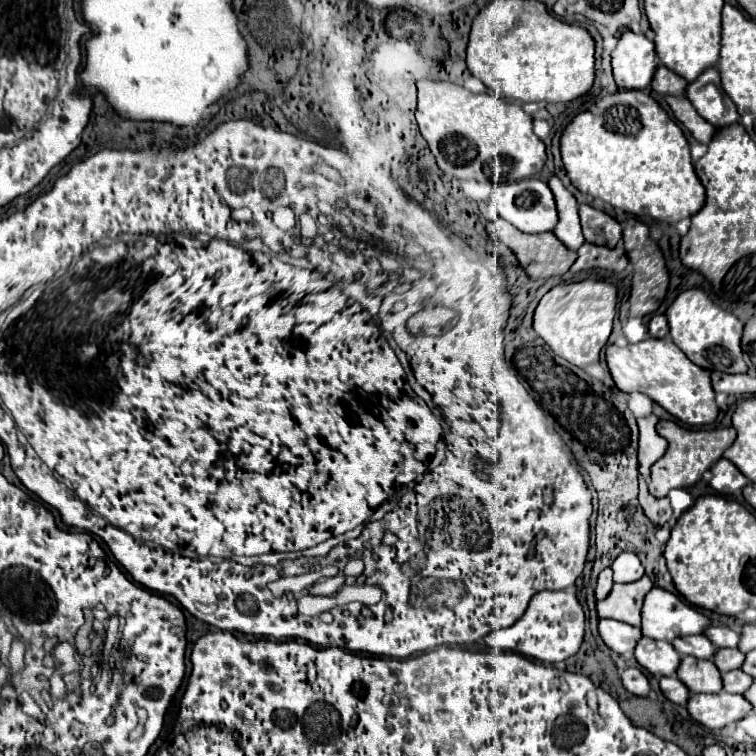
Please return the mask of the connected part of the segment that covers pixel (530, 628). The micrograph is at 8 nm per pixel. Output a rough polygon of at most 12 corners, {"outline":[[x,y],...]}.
{"outline":[[572,590],[538,592],[484,640],[544,664],[574,656],[584,610]]}

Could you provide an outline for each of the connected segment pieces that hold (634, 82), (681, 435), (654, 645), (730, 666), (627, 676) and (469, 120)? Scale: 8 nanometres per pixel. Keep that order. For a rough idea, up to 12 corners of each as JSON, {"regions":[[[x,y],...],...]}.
{"regions":[[[624,32],[612,52],[614,80],[644,90],[656,50],[644,34]],[[658,422],[668,440],[650,494],[690,488],[722,458],[736,430]],[[638,642],[634,656],[654,676],[674,676],[682,658],[670,642]],[[720,648],[714,664],[720,672],[740,668],[744,654],[732,648]],[[640,668],[622,672],[624,688],[634,696],[652,692],[648,678]],[[418,82],[442,172],[492,184],[542,170],[520,102]]]}

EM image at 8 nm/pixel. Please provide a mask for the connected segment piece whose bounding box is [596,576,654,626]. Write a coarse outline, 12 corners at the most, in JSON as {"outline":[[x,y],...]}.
{"outline":[[648,576],[614,584],[598,602],[598,616],[640,626]]}

